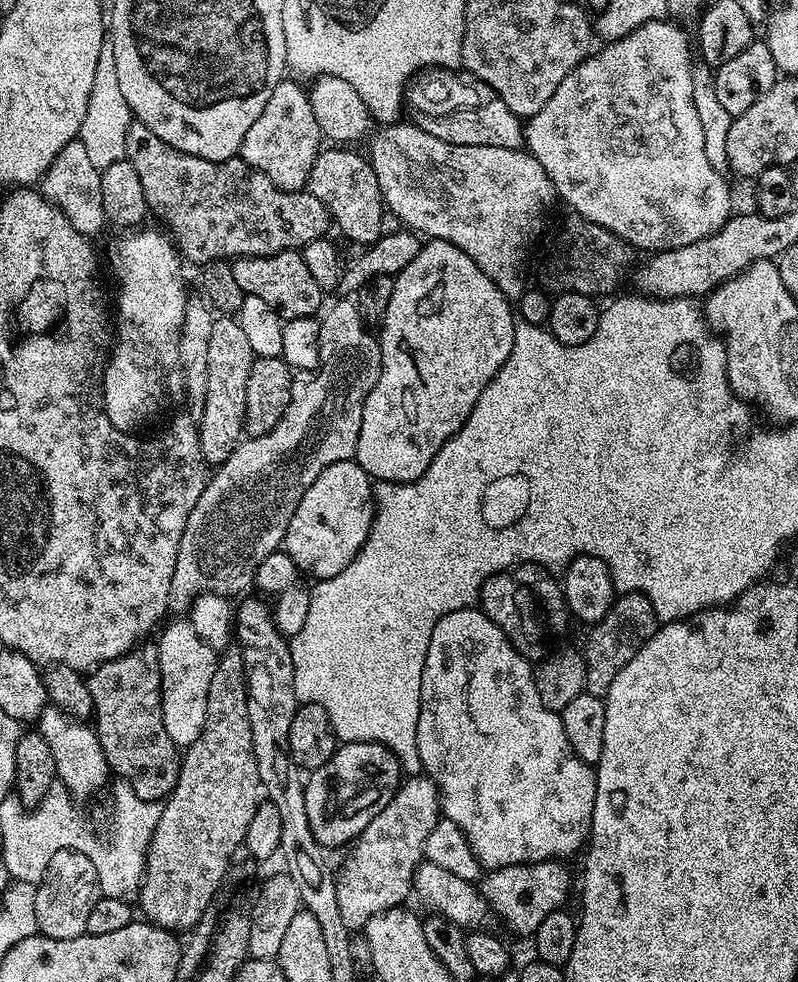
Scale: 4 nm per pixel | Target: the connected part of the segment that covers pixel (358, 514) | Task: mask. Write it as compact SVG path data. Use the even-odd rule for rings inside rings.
M355 459L334 462L314 478L310 490L302 494L302 502L298 502L298 510L294 510L294 518L290 518L290 526L286 526L286 534L282 545L283 551L294 562L294 566L300 569L305 577L319 582L334 578L334 574L342 574L346 566L359 554L366 538L372 529L372 513L374 511L374 501L372 490L374 481L372 477L362 470L362 466L357 464Z

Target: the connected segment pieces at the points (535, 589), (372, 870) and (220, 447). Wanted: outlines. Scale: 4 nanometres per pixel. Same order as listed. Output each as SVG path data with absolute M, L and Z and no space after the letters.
M521 564L507 572L489 576L480 587L479 607L506 634L506 638L529 662L539 662L549 651L548 640L560 636L570 621L570 613L564 603L564 589L549 569L538 564Z
M414 774L401 783L394 798L356 838L336 882L339 913L350 932L361 931L370 918L406 902L414 873L423 861L426 837L440 815L436 784L423 774Z
M217 315L211 327L206 367L206 402L198 421L198 446L202 446L202 458L209 466L218 466L234 454L245 435L246 378L250 378L250 366L254 353L250 341L242 331L239 319L231 315Z

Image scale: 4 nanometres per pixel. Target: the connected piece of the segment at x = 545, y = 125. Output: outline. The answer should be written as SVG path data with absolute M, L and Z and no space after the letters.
M671 19L648 21L645 25L638 26L632 33L626 34L620 40L605 43L601 52L593 51L585 60L550 94L550 102L538 110L538 114L527 117L524 130L524 144L526 151L542 164L549 180L555 188L555 195L560 200L564 199L572 207L575 215L586 218L622 238L633 249L645 248L645 253L655 254L665 252L668 248L681 248L695 240L706 238L714 234L730 219L728 212L728 184L721 172L710 166L710 158L706 158L706 142L702 142L702 121L698 119L698 110L694 106L692 97L692 69L694 61L688 57L688 36Z

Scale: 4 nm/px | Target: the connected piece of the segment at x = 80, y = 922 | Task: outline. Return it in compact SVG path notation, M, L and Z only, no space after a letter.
M58 850L58 854L50 858L50 866L44 879L36 885L34 918L39 935L59 940L85 935L90 910L94 910L94 902L98 902L100 898L94 862L90 862L90 858L86 858L86 854L78 850Z

